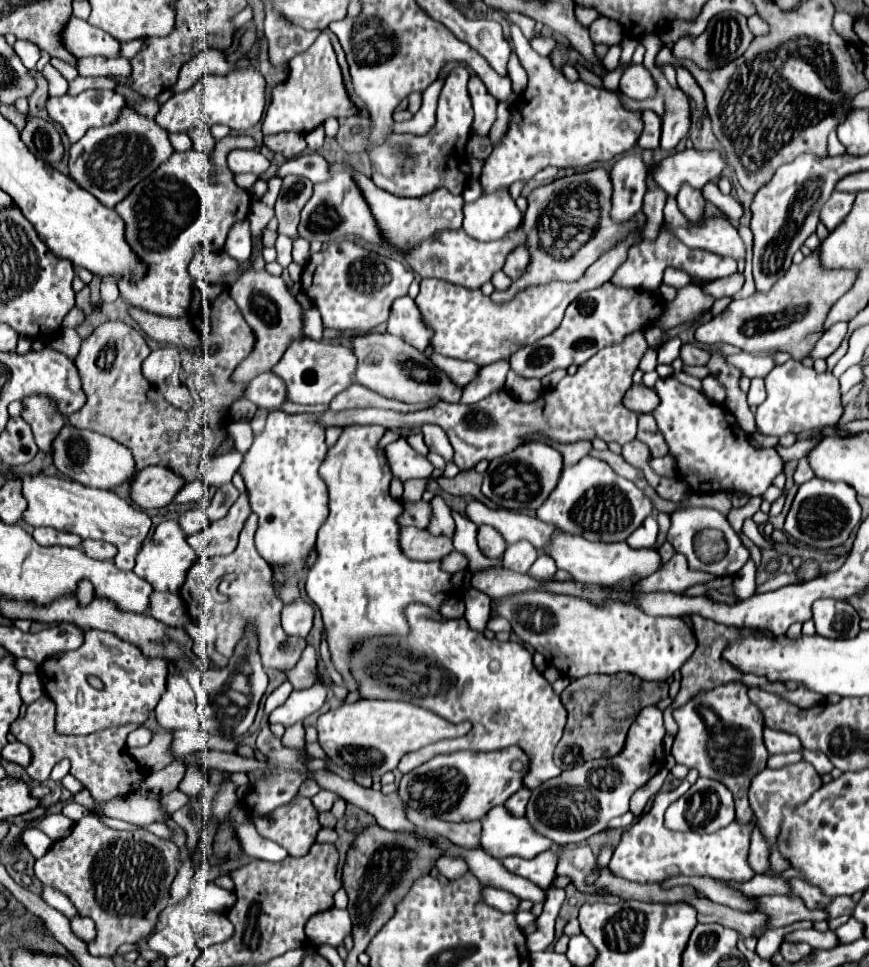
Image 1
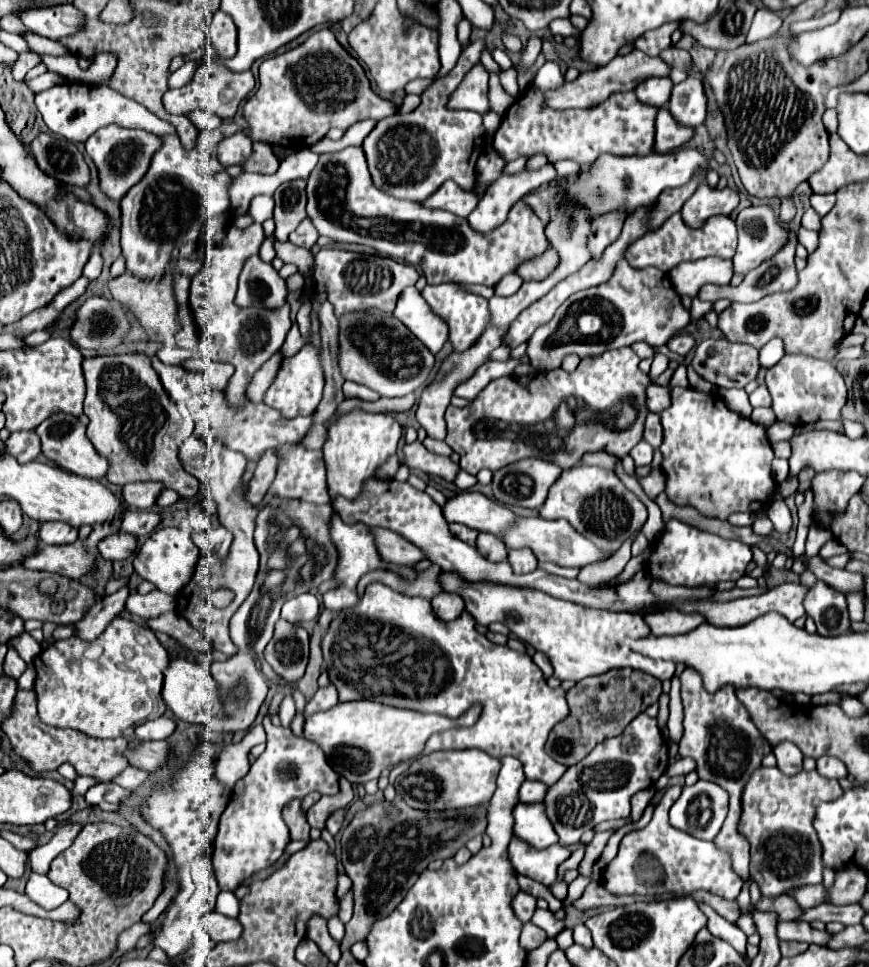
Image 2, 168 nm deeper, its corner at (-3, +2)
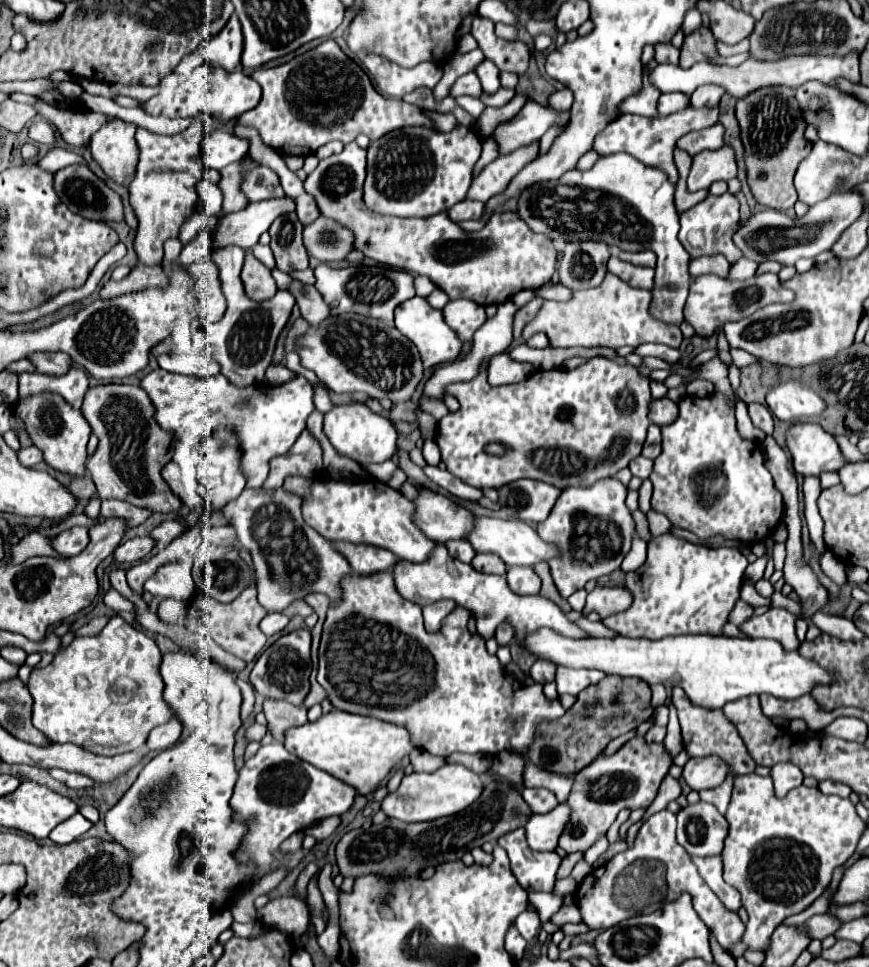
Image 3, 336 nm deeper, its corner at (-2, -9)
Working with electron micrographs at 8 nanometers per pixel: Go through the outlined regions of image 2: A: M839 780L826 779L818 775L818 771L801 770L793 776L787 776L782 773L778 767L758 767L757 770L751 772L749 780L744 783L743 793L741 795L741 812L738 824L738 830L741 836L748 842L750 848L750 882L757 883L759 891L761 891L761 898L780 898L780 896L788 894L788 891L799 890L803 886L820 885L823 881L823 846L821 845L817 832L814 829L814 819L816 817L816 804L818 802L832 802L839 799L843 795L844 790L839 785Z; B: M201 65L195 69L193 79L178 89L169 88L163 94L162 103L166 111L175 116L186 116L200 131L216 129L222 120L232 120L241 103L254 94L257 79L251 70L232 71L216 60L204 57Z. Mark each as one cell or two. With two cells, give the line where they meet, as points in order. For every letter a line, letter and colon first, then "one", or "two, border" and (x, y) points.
A: one
B: two, border (186, 116), (190, 111), (202, 109), (214, 113), (221, 120)

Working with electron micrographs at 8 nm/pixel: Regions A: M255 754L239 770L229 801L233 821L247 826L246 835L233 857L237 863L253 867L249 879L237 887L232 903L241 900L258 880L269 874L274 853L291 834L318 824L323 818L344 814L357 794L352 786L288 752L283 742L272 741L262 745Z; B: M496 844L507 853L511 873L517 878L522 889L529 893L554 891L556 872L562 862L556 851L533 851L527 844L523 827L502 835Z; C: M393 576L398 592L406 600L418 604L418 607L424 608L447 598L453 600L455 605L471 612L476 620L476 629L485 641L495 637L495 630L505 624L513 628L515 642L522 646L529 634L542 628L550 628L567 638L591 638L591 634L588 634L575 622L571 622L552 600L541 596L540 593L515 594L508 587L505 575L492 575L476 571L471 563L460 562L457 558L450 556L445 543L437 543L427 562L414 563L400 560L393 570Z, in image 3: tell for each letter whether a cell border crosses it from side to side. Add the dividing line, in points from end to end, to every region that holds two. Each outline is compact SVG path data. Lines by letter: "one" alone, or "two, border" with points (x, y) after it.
A: one
B: one
C: one

